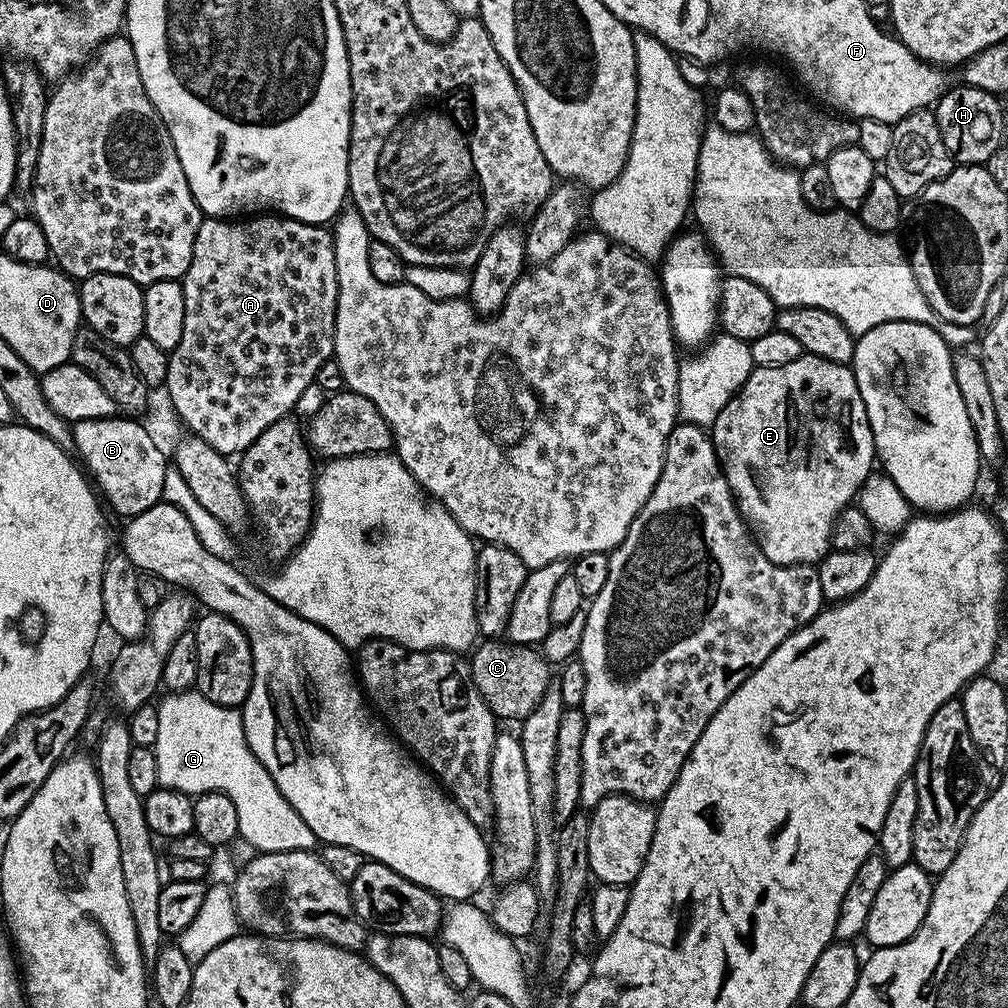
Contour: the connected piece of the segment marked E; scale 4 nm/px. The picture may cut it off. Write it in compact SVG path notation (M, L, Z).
M801 354L794 362L786 362L786 366L753 367L750 378L746 378L744 385L736 391L735 398L727 404L722 414L718 414L718 418L712 423L710 435L720 460L720 469L724 471L726 482L732 488L732 494L736 498L736 507L740 509L744 523L748 525L748 531L759 544L762 554L766 554L766 558L770 558L770 562L775 564L815 565L828 555L836 515L857 499L857 492L863 486L865 478L874 471L874 461L877 459L870 422L866 418L862 394L858 390L856 375L852 373L851 367L807 354Z

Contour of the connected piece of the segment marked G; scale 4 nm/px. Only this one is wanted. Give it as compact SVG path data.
M189 690L187 692L168 692L161 704L155 705L158 714L158 738L154 751L158 758L158 782L162 788L173 788L184 792L193 798L203 792L221 792L234 802L234 810L238 810L239 839L245 840L257 853L261 852L302 852L317 847L316 835L302 822L302 818L282 798L274 778L254 758L250 746L246 742L244 733L244 718L240 708L227 708L218 706L218 702L210 702L200 692Z

